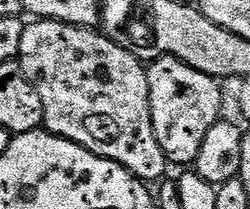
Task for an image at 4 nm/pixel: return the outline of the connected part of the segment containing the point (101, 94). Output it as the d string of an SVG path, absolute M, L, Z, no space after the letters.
M37 18L25 25L19 63L22 74L32 80L33 88L43 102L44 131L75 142L97 156L122 164L139 180L160 181L166 175L167 161L155 138L151 118L149 74L146 65L125 44L117 44L92 28L64 24L62 20Z

